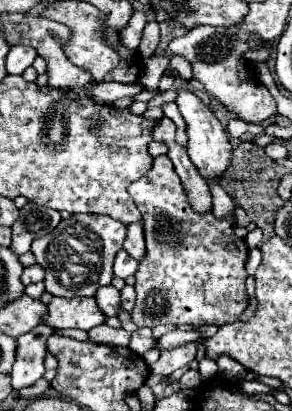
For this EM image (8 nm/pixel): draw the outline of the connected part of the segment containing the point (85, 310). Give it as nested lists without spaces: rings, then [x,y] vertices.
[[[52,298],[48,304],[48,314],[44,316],[44,324],[62,330],[62,328],[80,328],[90,330],[106,322],[106,316],[96,306],[96,298]]]

